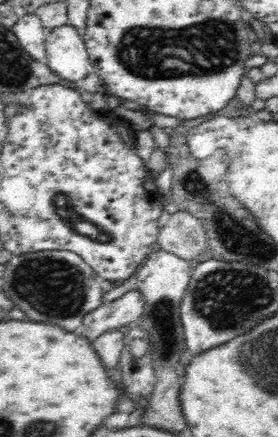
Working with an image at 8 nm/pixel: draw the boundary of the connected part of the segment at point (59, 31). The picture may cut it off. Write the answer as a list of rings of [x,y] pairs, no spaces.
[[[68,21],[49,29],[48,32],[46,50],[49,61],[47,64],[53,68],[53,71],[66,80],[78,83],[95,73],[77,26]]]

